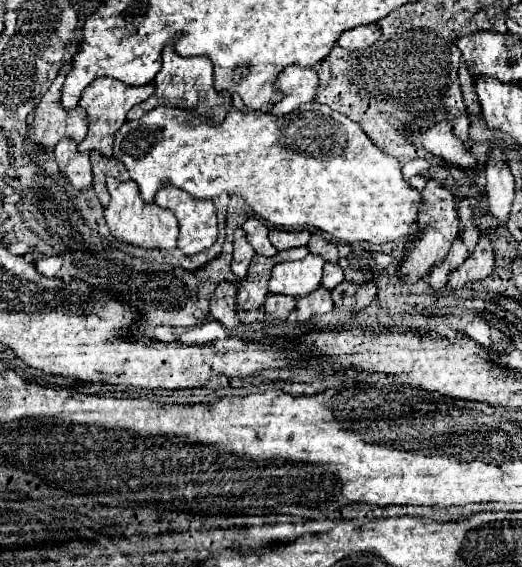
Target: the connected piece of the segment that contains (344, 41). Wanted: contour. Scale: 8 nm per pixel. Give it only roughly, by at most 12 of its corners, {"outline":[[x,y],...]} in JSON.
{"outline":[[379,25],[345,31],[339,45],[363,51],[381,37]]}

